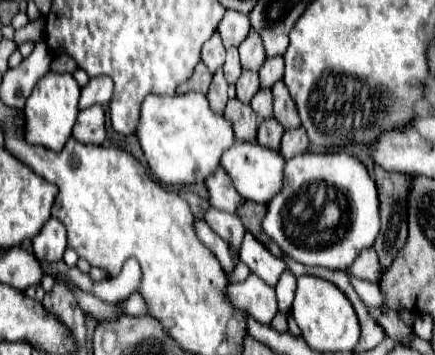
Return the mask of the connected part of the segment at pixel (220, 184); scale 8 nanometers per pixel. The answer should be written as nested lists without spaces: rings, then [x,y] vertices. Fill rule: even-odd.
[[[221,169],[205,179],[205,187],[209,191],[211,207],[215,207],[219,211],[233,213],[233,207],[237,207],[237,203],[243,201],[233,191],[233,183],[229,183],[229,175],[225,175],[225,171],[221,171]]]

